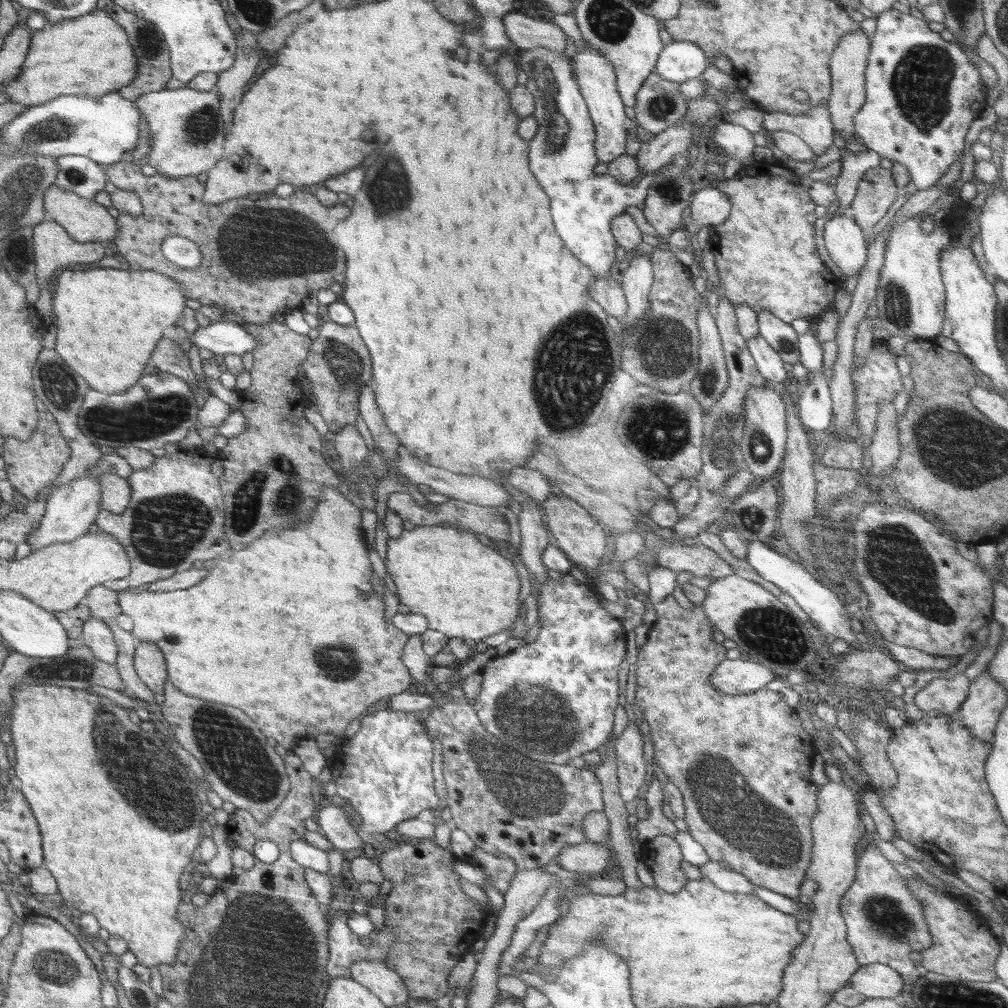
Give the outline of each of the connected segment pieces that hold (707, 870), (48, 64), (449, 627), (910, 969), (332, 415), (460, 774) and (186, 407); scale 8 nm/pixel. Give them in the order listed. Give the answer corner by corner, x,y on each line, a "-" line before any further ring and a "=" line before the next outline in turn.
709,860
706,864
700,865
699,870
718,888
726,892
740,893
748,896
755,894
753,884
746,876
732,869
727,870
717,862
=
98,9
81,17
48,24
33,32
29,54
18,80
4,85
10,101
34,107
63,95
100,98
138,78
138,60
124,27
=
442,525
432,526
415,526
413,530
404,530
402,534
395,539
388,541
388,554
386,554
386,571
392,577
396,585
399,602
406,605
410,613
423,615
428,620
428,629
442,632
447,637
460,637
468,640
469,643
476,643
485,640
488,636
496,634
496,632
506,631
506,628
512,627
518,618
518,606
520,606
520,578
516,574
516,568
512,566
510,560
506,560
504,556
500,556
500,552
494,552
486,546
482,546
476,535
472,536
472,532
457,529
456,527
443,527
=
867,847
857,859
857,871
854,882
842,895
839,909
847,926
846,940
852,947
859,966
874,963
884,964
901,975
903,983
914,984
919,977
917,963
910,959
910,952
921,952
932,946
932,937
923,911
922,903
912,894
907,882
892,867
892,863
882,855
878,847
=
326,319
318,326
318,334
301,365
305,370
305,378
311,382
311,404
316,405
329,430
336,434
346,426
354,425
358,418
361,388
364,385
372,384
372,368
370,368
372,356
354,325
341,325
=
443,700
426,711
424,721
429,737
440,739
442,743
443,777
451,822
464,831
478,848
490,854
509,856
517,870
532,870
554,861
561,850
586,842
587,838
582,833
583,818
586,813
603,810
601,784
593,769
578,769
569,763
560,765
535,761
517,754
500,744
481,722
473,705
464,701
=
160,372
150,375
142,375
132,386
125,391
106,394
102,391
90,389
83,398
79,410
78,424
81,431
98,447
104,451
113,451
120,447
135,446
145,448
147,451
155,447
170,446
170,443
179,445
180,440
188,434
190,428
196,424
198,406
194,402
194,394
190,392
190,386
180,377

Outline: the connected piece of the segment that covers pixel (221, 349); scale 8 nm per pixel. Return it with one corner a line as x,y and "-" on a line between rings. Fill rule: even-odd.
233,321
210,323
205,327
198,327
195,333
188,336
191,345
199,349
209,350
214,354
239,354
252,352
260,343
244,325

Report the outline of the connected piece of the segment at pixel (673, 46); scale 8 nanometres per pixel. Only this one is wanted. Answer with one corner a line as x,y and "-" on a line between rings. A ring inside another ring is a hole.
673,41
663,46
653,72
664,80
682,83
701,77
709,66
709,59
699,45

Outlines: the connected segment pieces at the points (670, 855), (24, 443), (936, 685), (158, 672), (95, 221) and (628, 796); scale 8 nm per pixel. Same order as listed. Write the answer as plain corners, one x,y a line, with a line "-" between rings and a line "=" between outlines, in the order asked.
668,836
648,840
648,868
655,886
666,894
678,892
689,881
680,868
683,854
680,845
=
37,399
37,413
40,424
38,424
33,436
29,439
5,438
1,455
5,462
4,469
7,472
7,480
10,481
14,490
21,492
30,501
35,501
37,494
45,489
49,482
60,476
66,461
72,456
72,448
60,430
56,416
49,413
45,403
40,399
=
957,673
950,680
932,680
914,697
914,704
924,713
950,716
968,696
970,682
965,673
=
139,641
135,648
133,665
140,680
152,693
165,692
165,684
169,680
168,663
156,643
=
54,184
45,190
45,215
50,220
65,227
68,233
78,242
103,242
112,241
117,237
120,227
117,226
116,218
108,213
108,210
100,203
86,200
72,191
61,189
=
630,723
615,739
619,792
625,802
634,801
645,789
644,736
636,723

